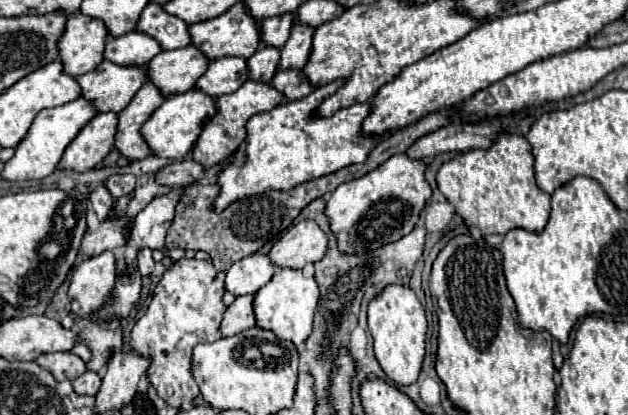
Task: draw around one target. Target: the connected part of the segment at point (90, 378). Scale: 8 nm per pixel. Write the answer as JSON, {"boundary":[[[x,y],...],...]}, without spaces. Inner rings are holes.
{"boundary":[[[85,371],[81,377],[77,377],[73,381],[73,389],[79,393],[79,395],[95,395],[101,387],[101,377],[93,371]]]}

